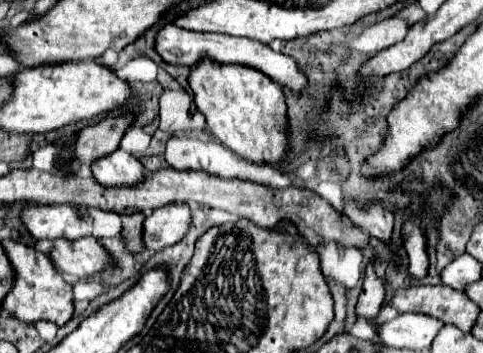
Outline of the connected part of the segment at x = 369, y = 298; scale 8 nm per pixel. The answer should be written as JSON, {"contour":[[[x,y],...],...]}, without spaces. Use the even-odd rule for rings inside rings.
{"contour":[[[369,264],[365,270],[363,292],[357,302],[357,316],[363,316],[375,324],[375,320],[381,312],[383,296],[385,296],[385,282],[383,282],[383,278],[375,276],[375,264]]]}

